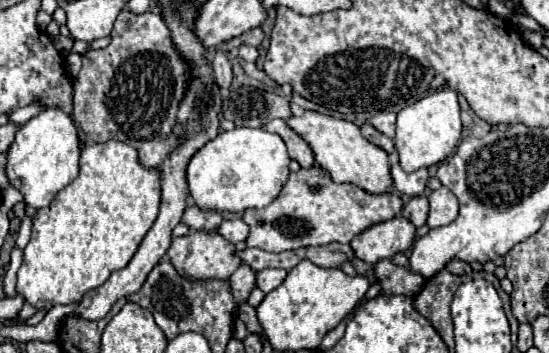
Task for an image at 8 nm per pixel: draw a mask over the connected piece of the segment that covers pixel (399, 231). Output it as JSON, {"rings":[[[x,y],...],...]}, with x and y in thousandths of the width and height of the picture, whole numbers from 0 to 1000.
{"rings":[[[732,612],[681,635],[645,669],[638,703],[645,725],[667,748],[685,748],[689,737],[714,731],[725,714],[740,714],[754,686],[758,646]]]}

